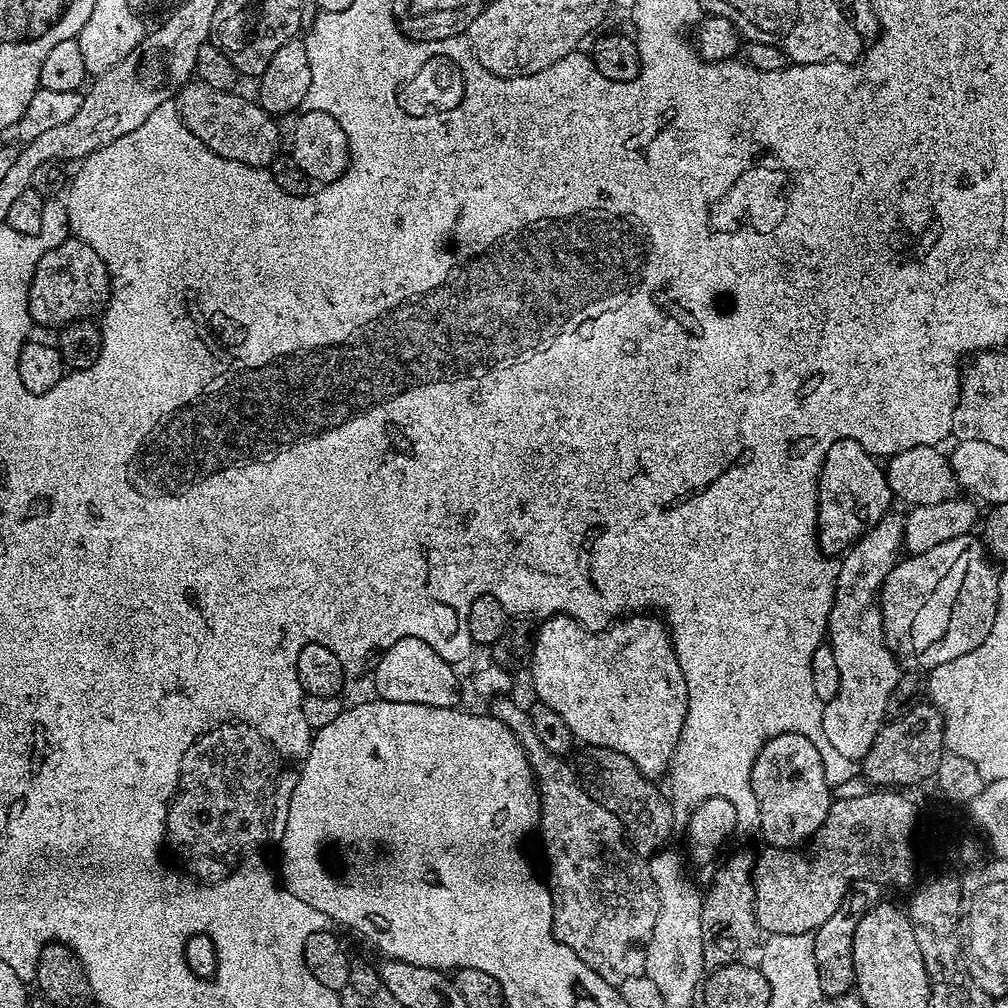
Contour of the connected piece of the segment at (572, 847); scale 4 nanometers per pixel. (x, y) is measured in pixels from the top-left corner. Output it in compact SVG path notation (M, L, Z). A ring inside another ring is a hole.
M496 698L491 701L490 715L498 718L516 735L523 746L526 758L540 791L540 822L538 836L544 843L544 856L548 859L546 883L552 896L552 929L556 940L562 942L594 974L606 982L619 986L626 978L644 975L646 950L650 946L650 934L654 934L654 922L658 922L658 890L654 890L657 877L647 868L646 860L636 855L625 840L625 832L618 818L598 802L590 798L576 775L575 767L567 759L552 756L546 746L542 746L527 711L519 708L511 698Z

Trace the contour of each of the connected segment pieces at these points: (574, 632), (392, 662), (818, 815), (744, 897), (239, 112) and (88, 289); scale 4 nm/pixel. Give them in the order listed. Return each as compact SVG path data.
M559 614L548 617L539 625L536 634L536 645L532 655L530 673L532 672L532 688L536 691L535 699L541 704L550 706L566 721L566 726L570 726L573 737L581 745L610 747L612 750L624 754L634 762L634 766L649 778L663 777L669 771L672 755L676 753L678 738L682 734L682 726L688 717L688 691L686 690L686 678L682 674L682 666L678 666L676 651L672 645L672 637L668 634L668 629L661 617L656 614L629 614L603 628L601 632L590 632L583 628L577 620L571 620L569 616Z
M402 638L398 642L394 642L394 646L390 646L380 655L380 659L375 661L374 667L371 669L372 684L376 687L375 695L382 700L390 702L414 702L422 706L438 706L439 708L455 708L461 702L460 700L460 680L456 677L457 669L451 664L447 664L435 650L426 642L422 642L422 638Z
M778 734L764 743L758 758L754 758L752 793L754 798L758 798L758 832L764 835L763 843L773 848L794 848L803 845L804 839L805 843L815 836L822 822L826 822L826 814L834 799L833 789L826 782L822 754L818 754L814 742L810 742L810 738L802 738L802 734Z
M748 850L734 851L717 870L710 890L702 902L702 952L705 969L720 968L735 963L740 954L759 943L762 929L756 918L756 895L752 872L755 868L755 853Z
M189 82L176 93L174 103L186 130L214 154L246 168L267 169L281 151L280 128L276 125L279 123L262 110L255 99L236 95L235 91L223 92L199 82Z
M69 238L37 262L32 281L28 283L28 313L32 315L33 325L59 330L76 320L99 317L111 297L112 277L102 258L90 246Z

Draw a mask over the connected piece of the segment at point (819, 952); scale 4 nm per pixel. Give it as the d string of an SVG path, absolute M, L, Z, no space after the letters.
M854 881L838 910L815 930L814 957L823 997L832 999L836 996L847 995L853 989L856 975L853 966L854 932L865 914L872 909L872 905L881 899L880 892L882 892L881 885L874 882Z

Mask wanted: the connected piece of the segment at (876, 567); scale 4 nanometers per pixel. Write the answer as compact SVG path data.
M903 515L884 516L843 553L844 561L842 559L839 561L836 573L836 597L828 615L826 640L832 646L840 681L834 698L830 698L825 703L822 714L822 730L826 730L826 742L830 742L830 746L834 746L834 750L840 751L842 758L850 758L853 762L863 761L870 746L874 746L874 738L884 727L888 716L890 690L894 690L894 686L898 686L898 678L902 674L901 661L884 642L884 617L878 607L878 593L884 579L898 563L898 557L901 555L904 543L904 522Z

